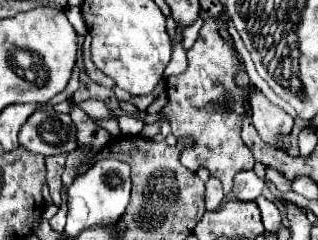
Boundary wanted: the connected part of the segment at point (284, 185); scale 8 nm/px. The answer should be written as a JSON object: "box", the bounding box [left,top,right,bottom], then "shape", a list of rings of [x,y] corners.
{"box":[267,167,292,197],"shape":[[[267,167],[267,178],[275,185],[279,195],[284,197],[292,191],[292,181],[282,176],[273,167]]]}

